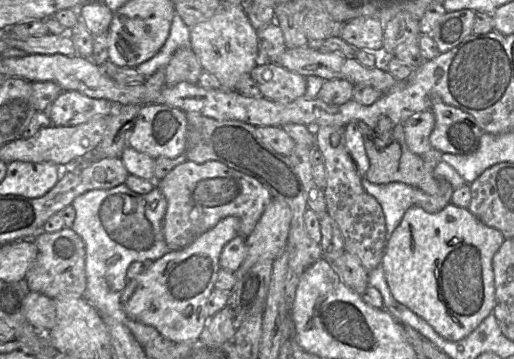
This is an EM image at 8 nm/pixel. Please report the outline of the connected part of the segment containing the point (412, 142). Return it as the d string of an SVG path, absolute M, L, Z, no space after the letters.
M431 111L415 113L404 121L405 141L411 152L421 156L433 149L430 135L434 125L435 118Z

